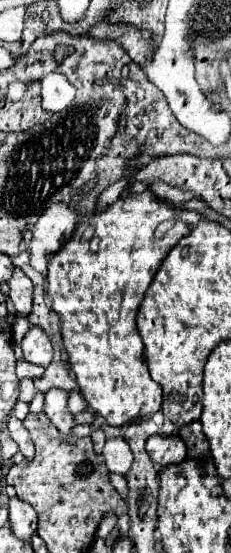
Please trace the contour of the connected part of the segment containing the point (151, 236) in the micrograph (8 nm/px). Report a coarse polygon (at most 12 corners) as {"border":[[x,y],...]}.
{"border":[[150,187],[80,223],[48,297],[80,393],[160,411],[136,313],[190,225]]}

